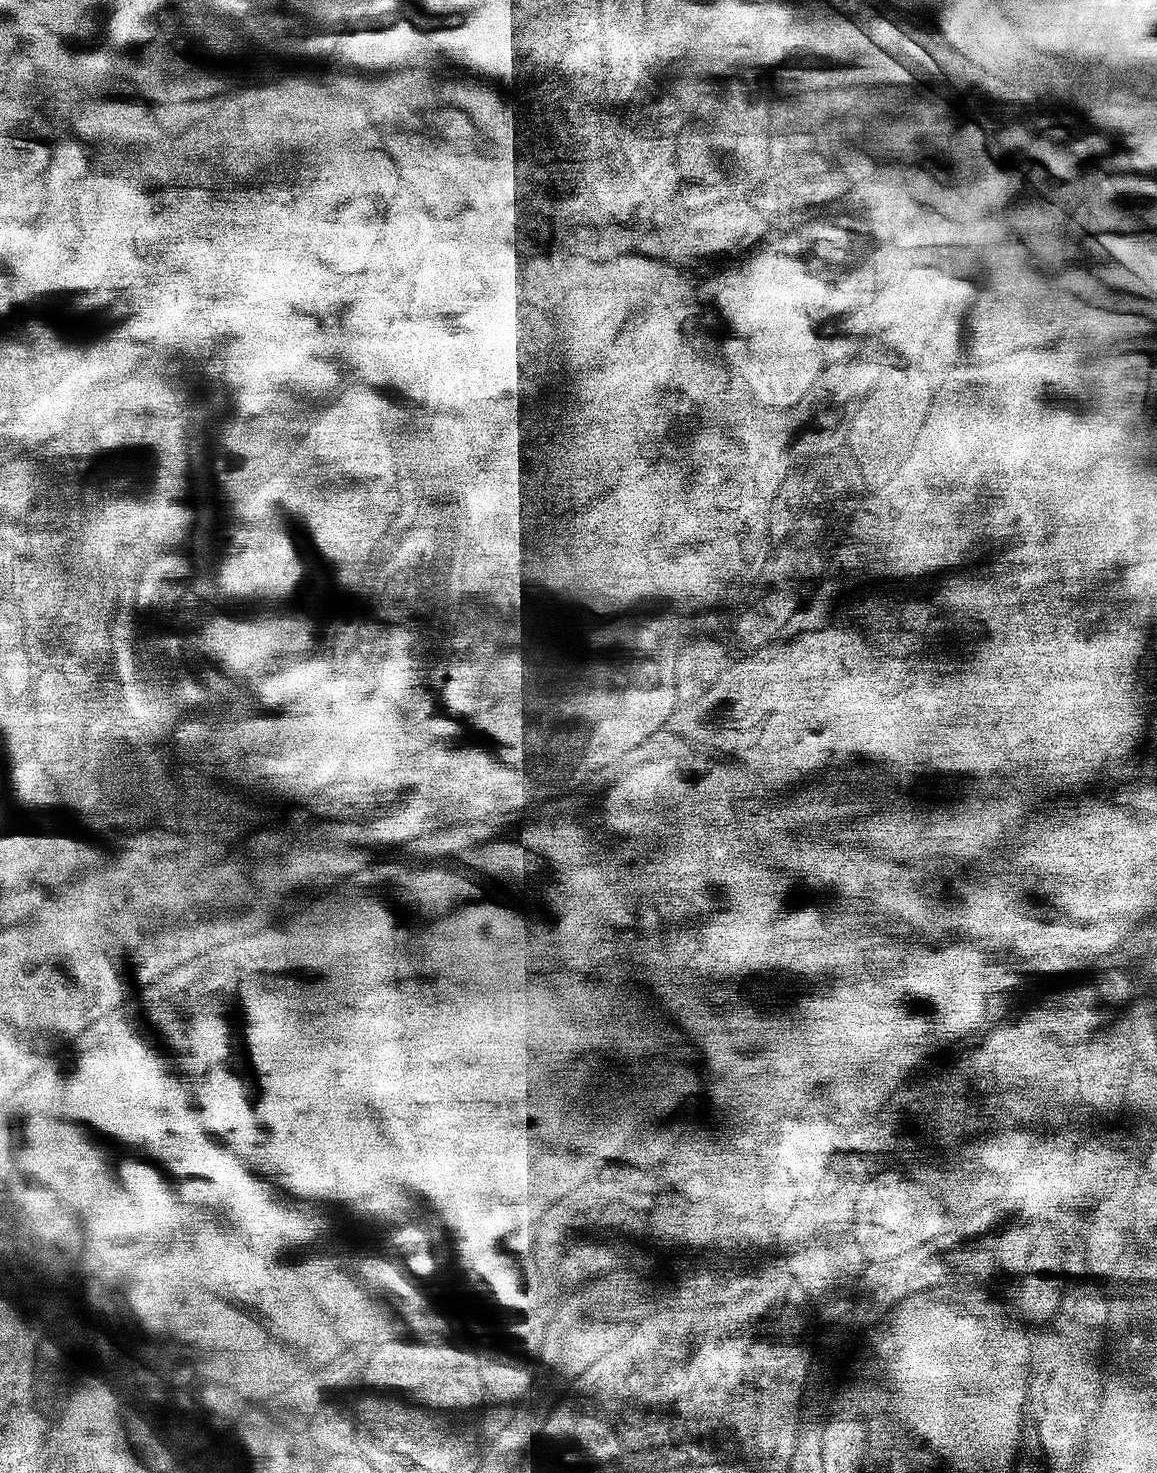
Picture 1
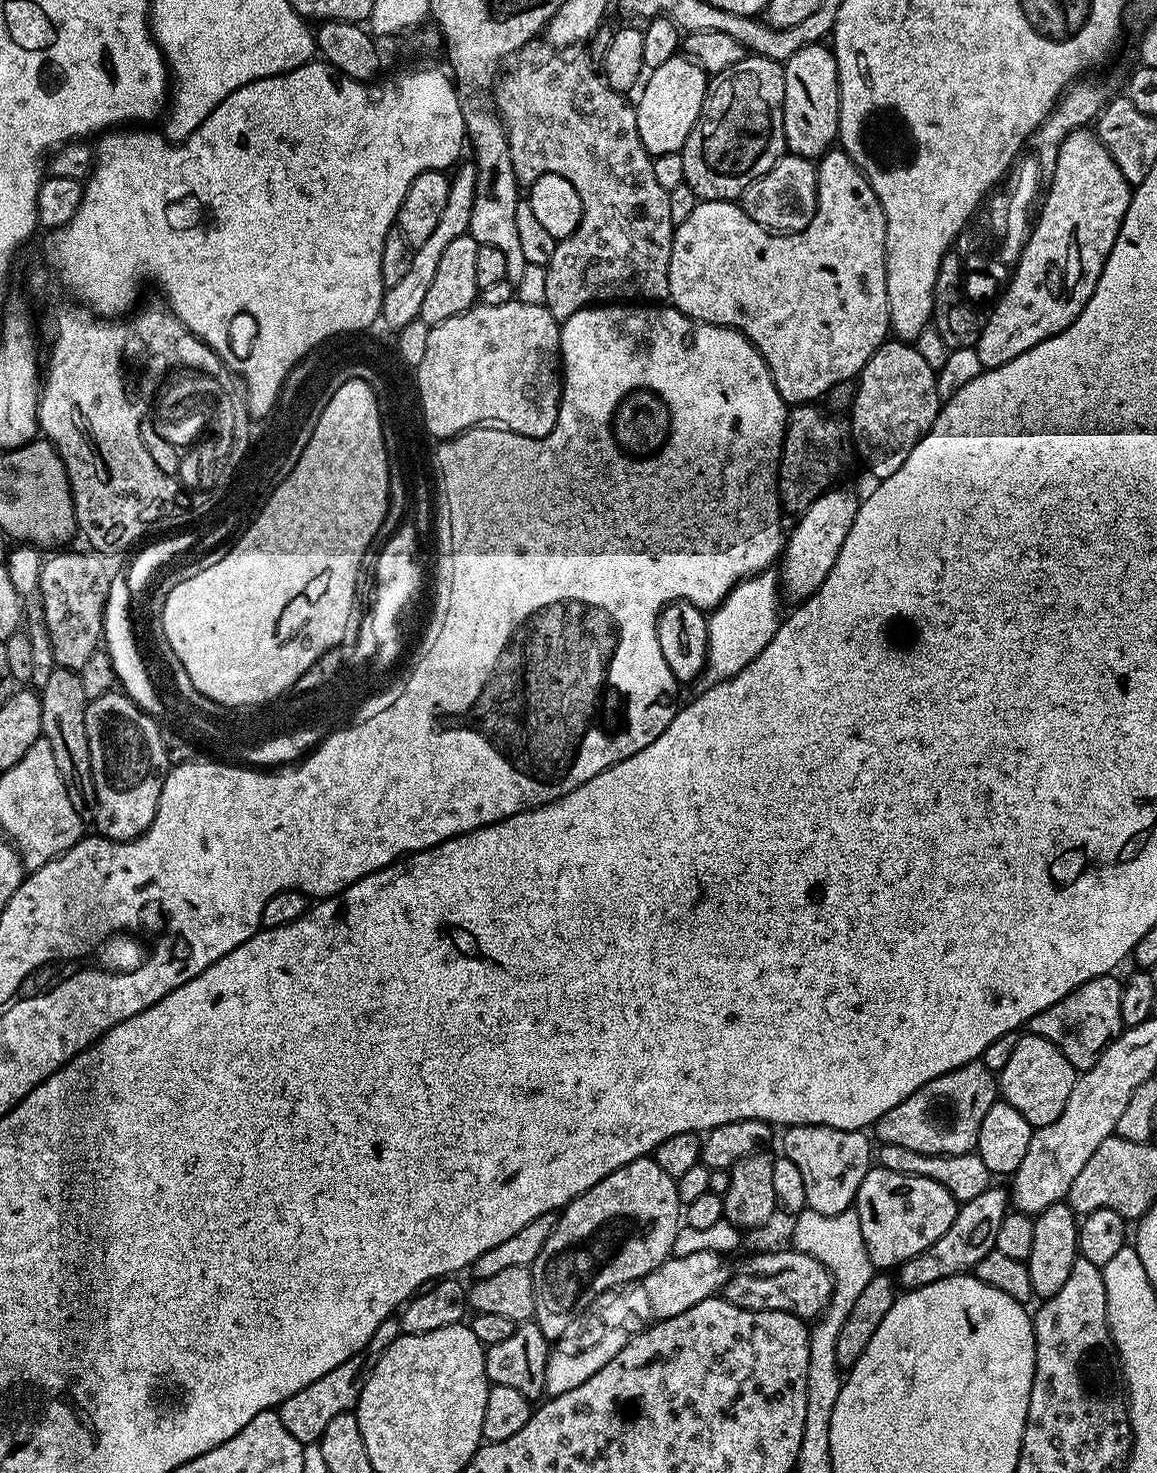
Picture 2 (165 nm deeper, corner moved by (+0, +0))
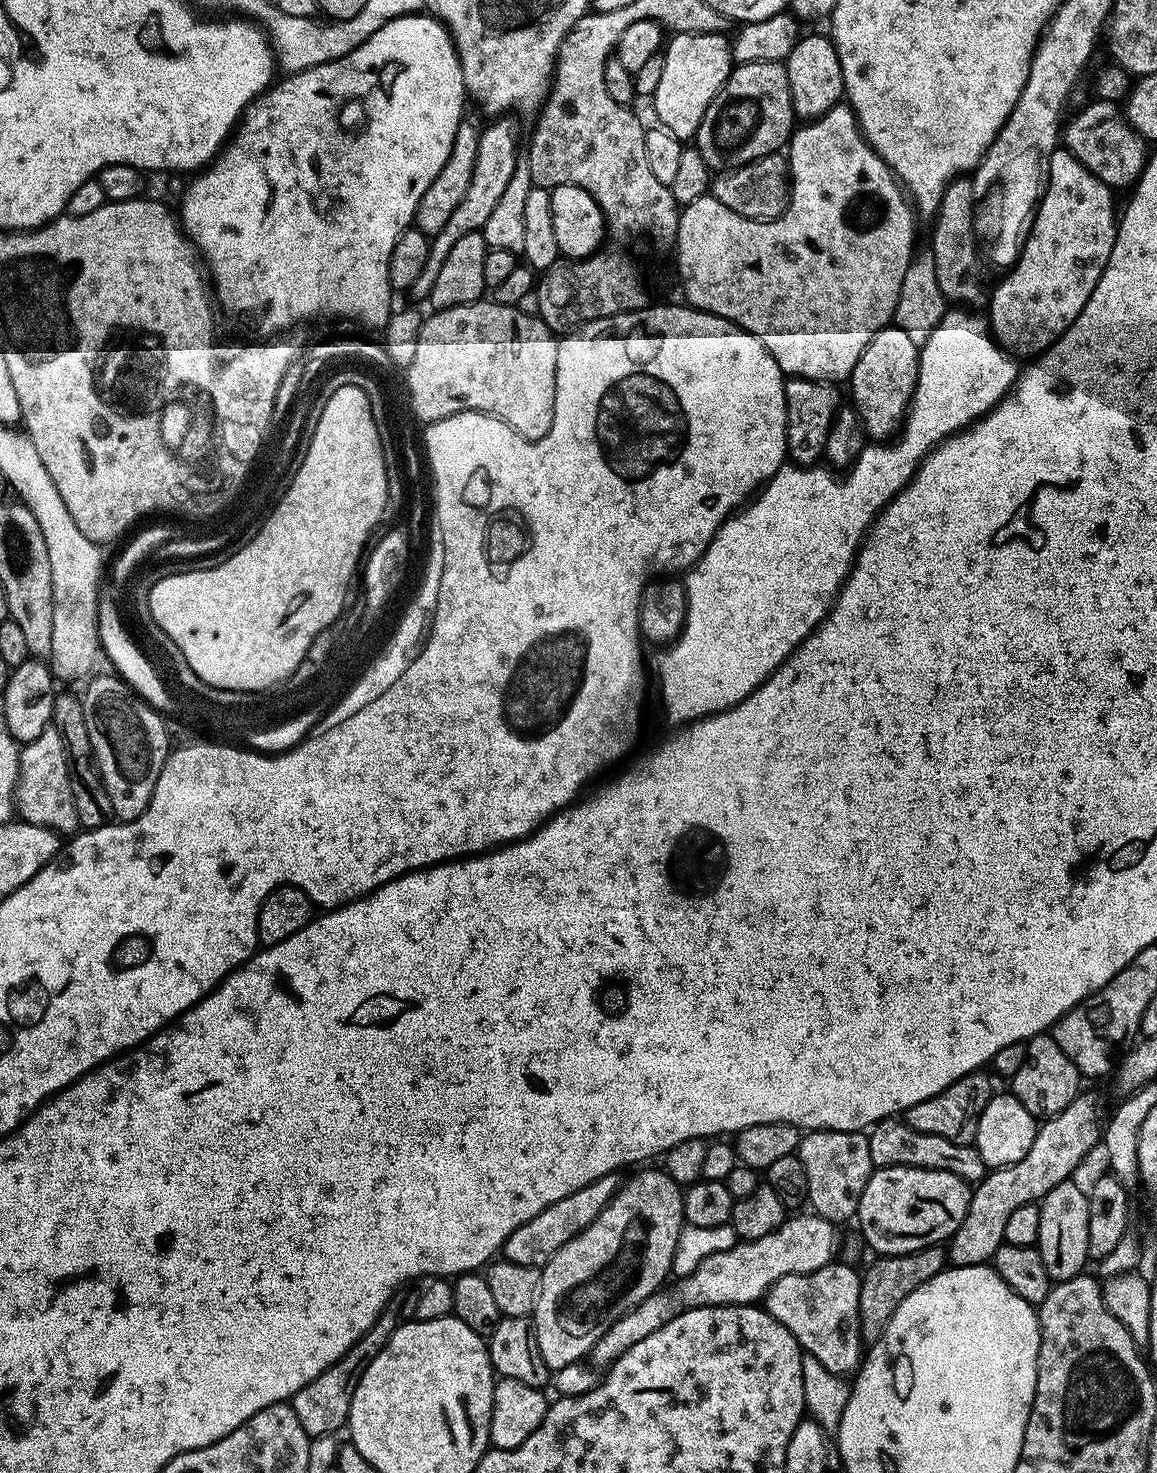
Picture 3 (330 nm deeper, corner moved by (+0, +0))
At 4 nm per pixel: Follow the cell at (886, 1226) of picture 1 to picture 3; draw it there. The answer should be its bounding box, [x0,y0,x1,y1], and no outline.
[855,1168,972,1256]

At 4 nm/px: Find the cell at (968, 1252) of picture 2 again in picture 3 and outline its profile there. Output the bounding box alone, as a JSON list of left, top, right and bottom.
[946,1091,1106,1268]

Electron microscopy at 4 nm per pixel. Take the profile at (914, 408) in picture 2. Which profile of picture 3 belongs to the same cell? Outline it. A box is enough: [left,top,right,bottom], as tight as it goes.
[850,326,920,442]

